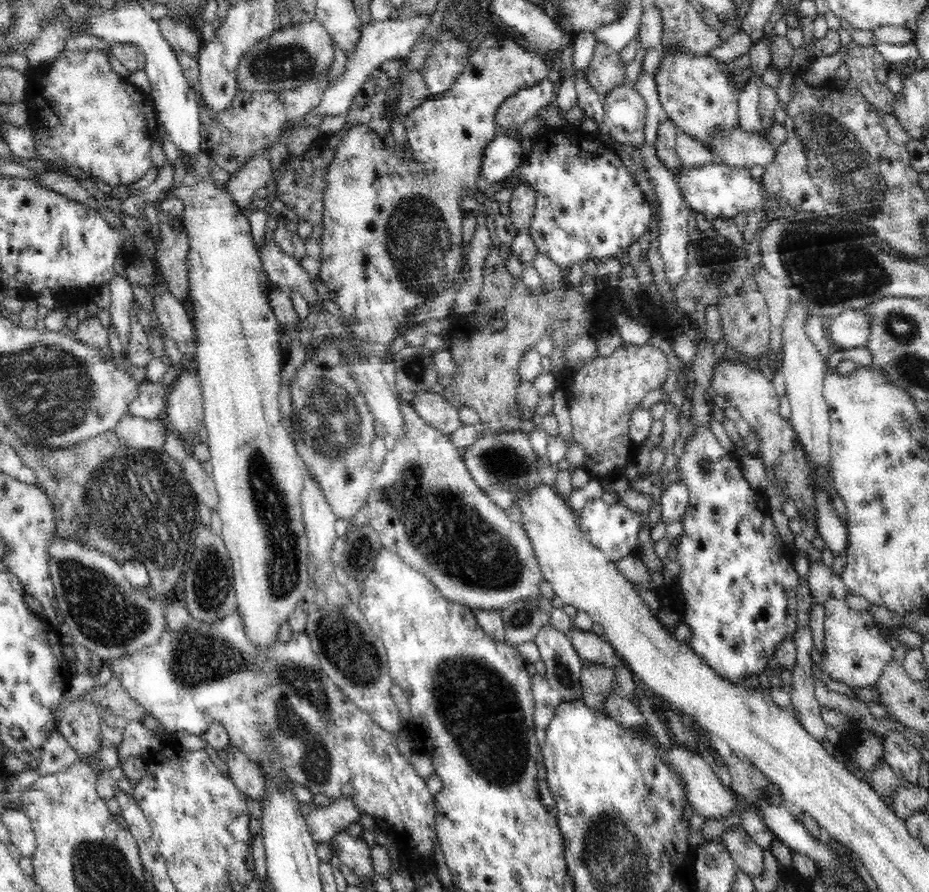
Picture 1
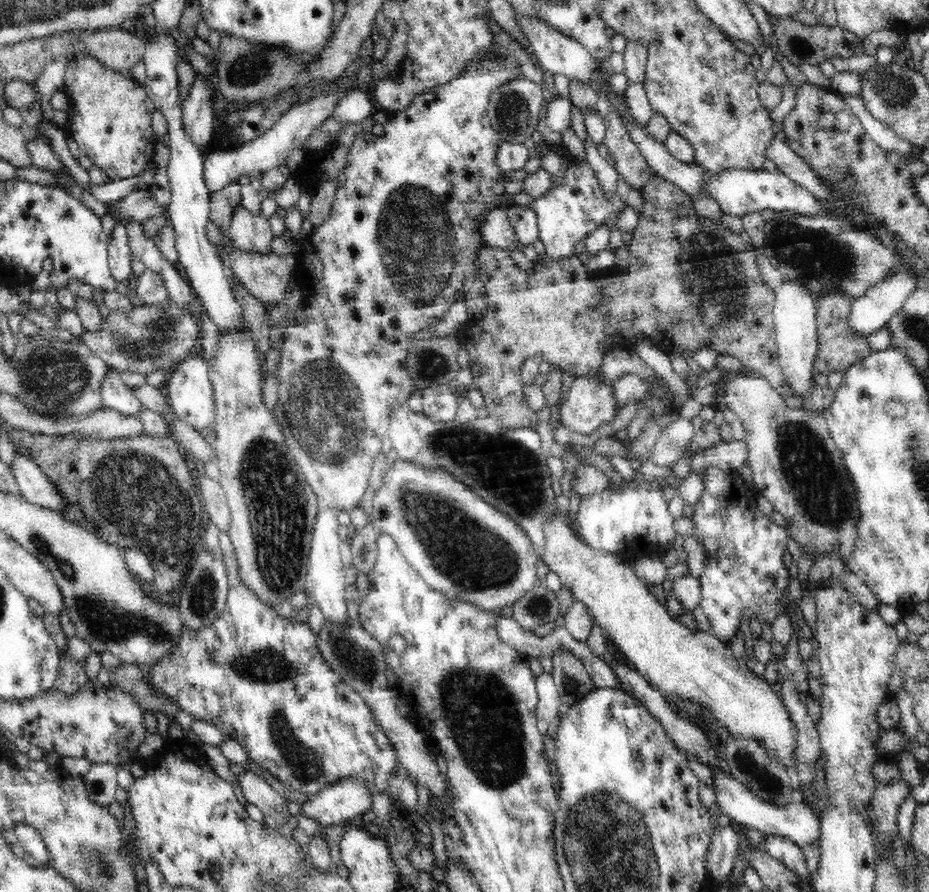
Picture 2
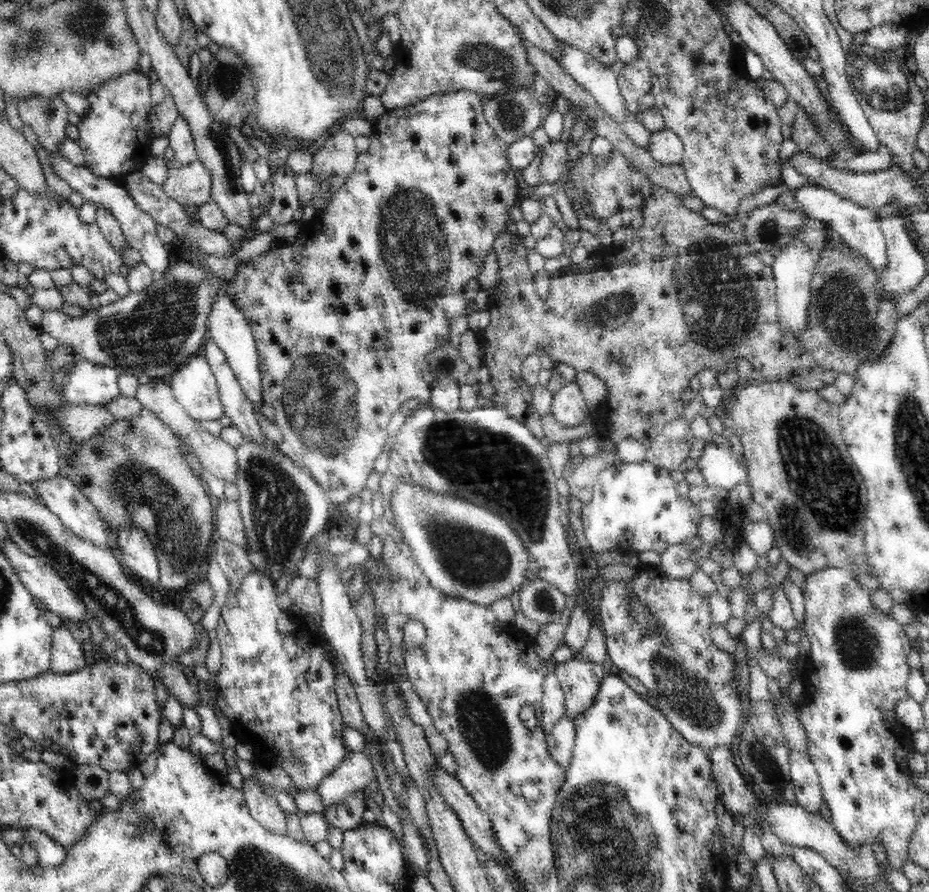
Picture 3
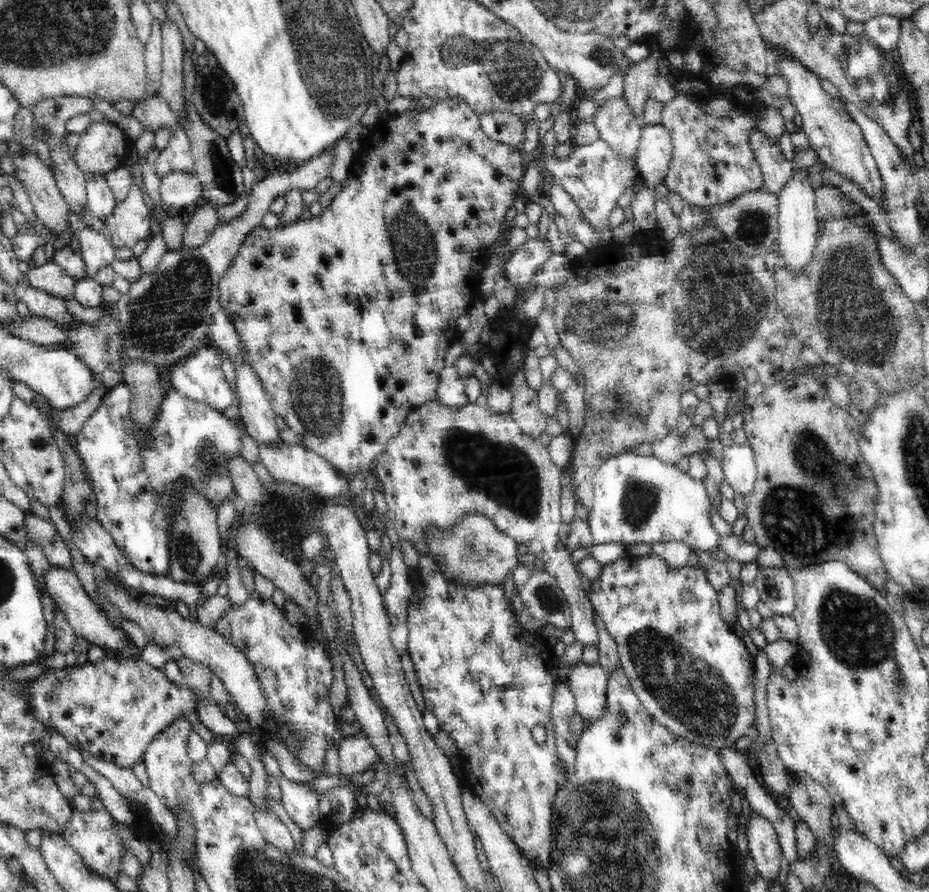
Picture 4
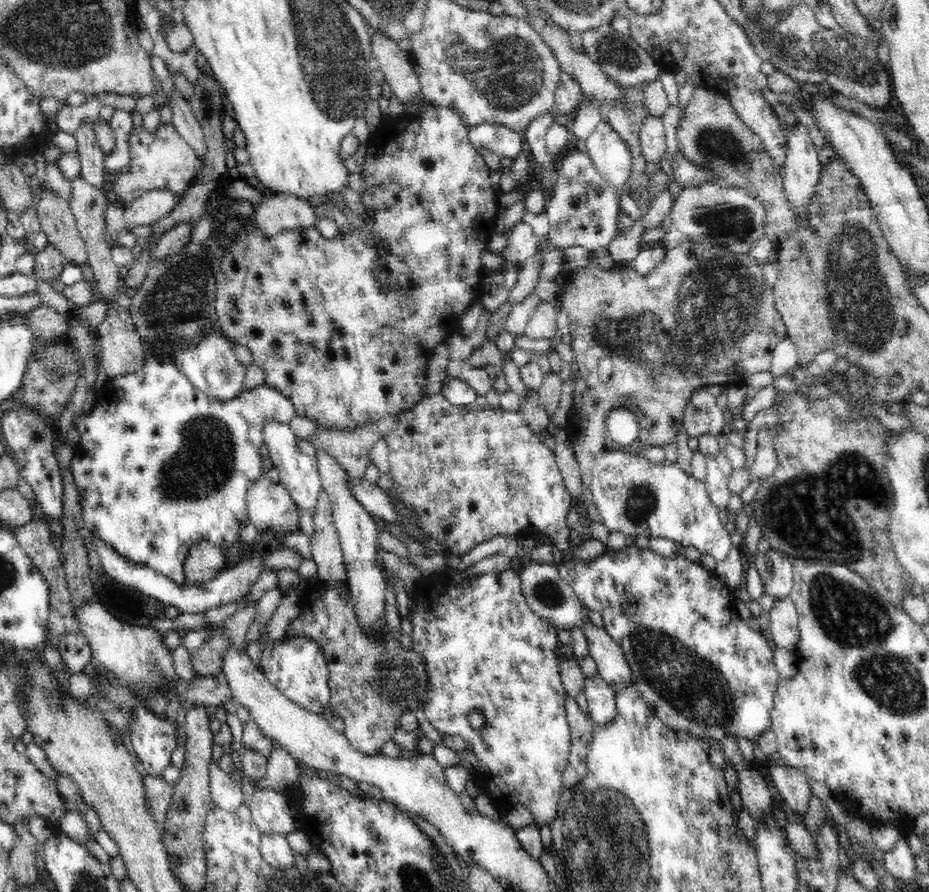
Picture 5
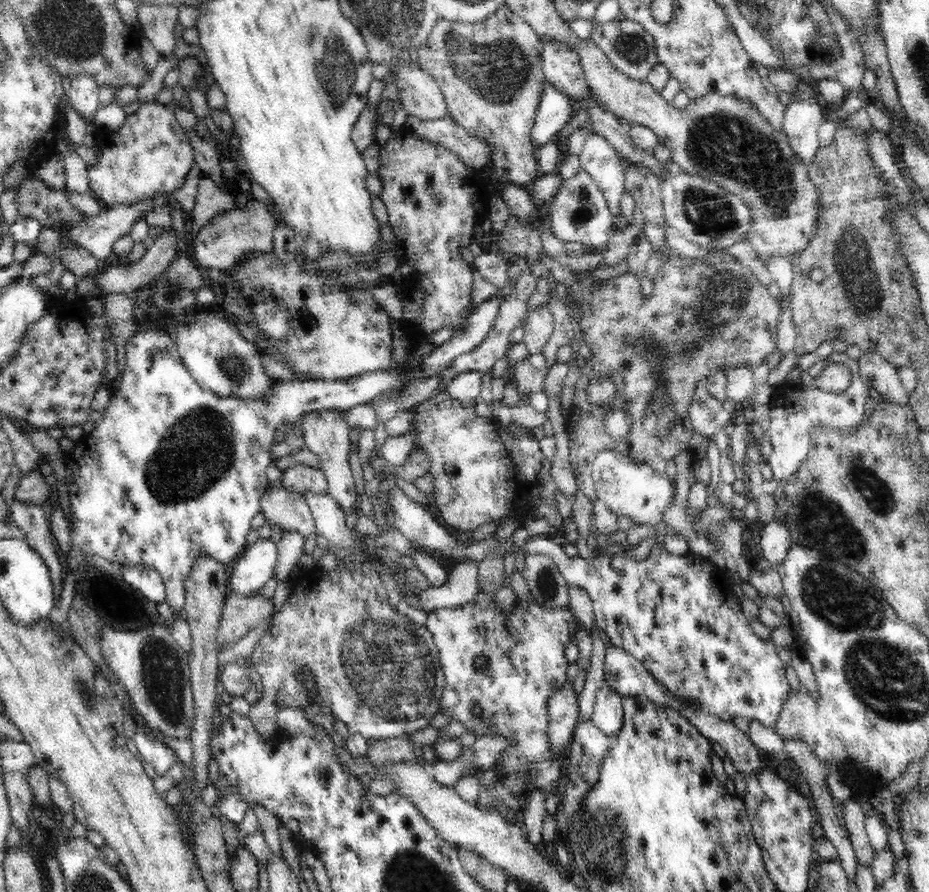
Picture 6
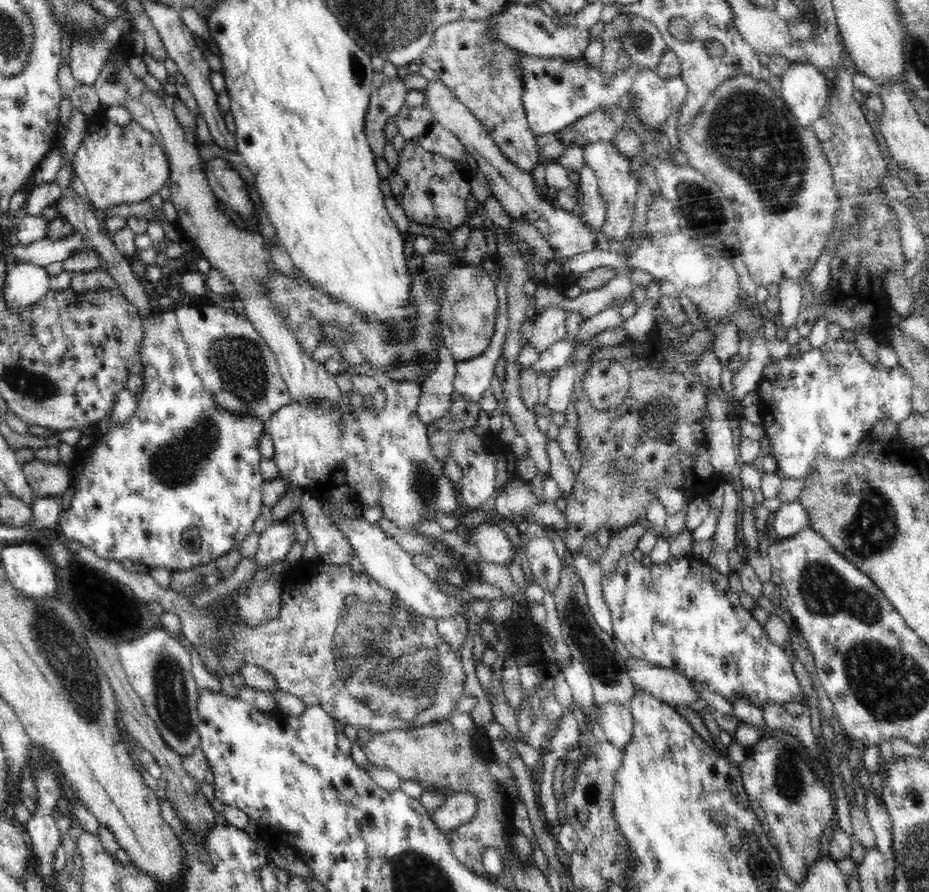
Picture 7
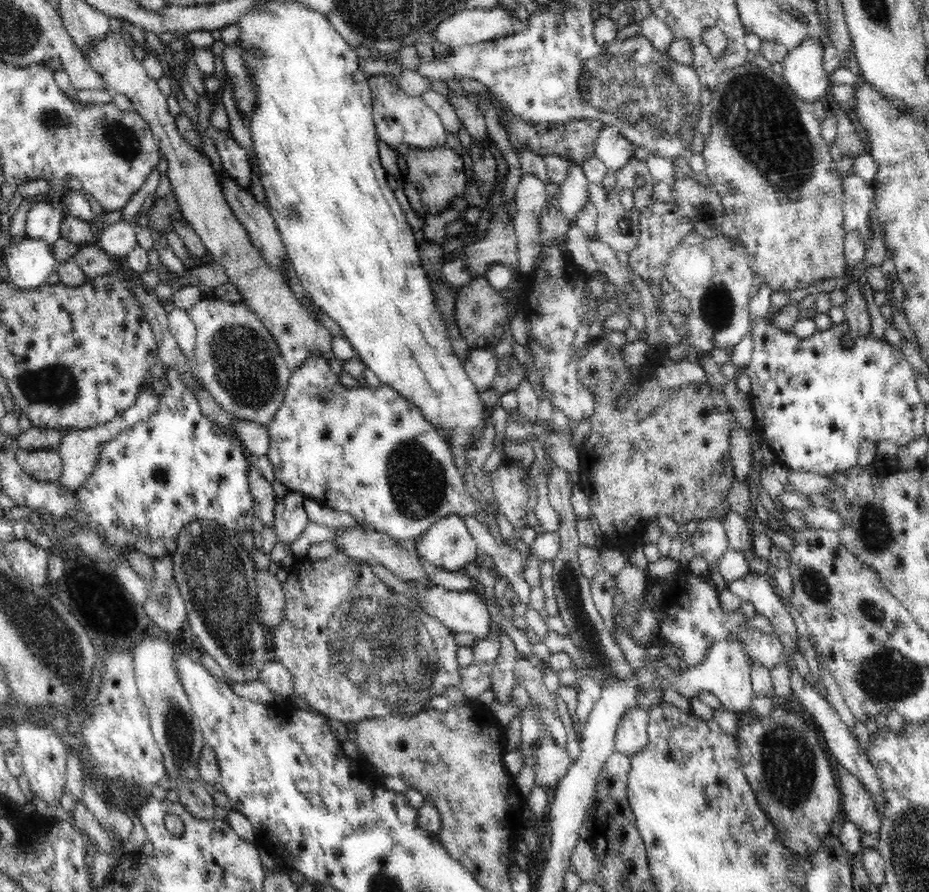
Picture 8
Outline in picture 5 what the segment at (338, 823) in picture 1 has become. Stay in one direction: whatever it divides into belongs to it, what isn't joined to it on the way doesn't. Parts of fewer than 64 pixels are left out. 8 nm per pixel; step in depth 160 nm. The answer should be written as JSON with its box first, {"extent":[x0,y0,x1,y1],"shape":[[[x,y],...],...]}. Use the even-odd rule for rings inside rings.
{"extent":[285,580,428,756],"shape":[[[310,580],[300,592],[300,614],[287,626],[285,635],[307,635],[322,646],[331,670],[329,708],[334,716],[341,716],[345,724],[345,735],[352,748],[365,756],[377,755],[400,726],[400,718],[406,710],[418,710],[428,700],[426,667],[423,658],[414,648],[404,648],[392,632],[380,640],[371,640],[357,626],[356,611],[348,583],[332,587],[322,580]]]}

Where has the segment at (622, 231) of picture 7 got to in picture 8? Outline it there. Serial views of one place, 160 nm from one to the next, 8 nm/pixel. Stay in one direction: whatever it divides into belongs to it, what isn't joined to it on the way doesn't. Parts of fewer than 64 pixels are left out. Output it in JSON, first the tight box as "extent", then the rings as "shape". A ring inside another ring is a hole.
{"extent":[581,152,656,254],"shape":[[[593,152],[582,162],[581,166],[587,178],[589,198],[598,211],[597,238],[609,244],[616,254],[618,252],[631,253],[637,246],[640,234],[639,218],[641,212],[644,207],[648,207],[656,201],[652,198],[656,182],[652,178],[647,163],[633,156],[624,166],[610,172],[609,168]],[[624,189],[630,189],[634,193],[631,210],[626,210],[620,203],[620,192]],[[622,218],[629,218],[632,222],[632,233],[629,235],[622,235],[620,229],[618,229],[618,221]]]}

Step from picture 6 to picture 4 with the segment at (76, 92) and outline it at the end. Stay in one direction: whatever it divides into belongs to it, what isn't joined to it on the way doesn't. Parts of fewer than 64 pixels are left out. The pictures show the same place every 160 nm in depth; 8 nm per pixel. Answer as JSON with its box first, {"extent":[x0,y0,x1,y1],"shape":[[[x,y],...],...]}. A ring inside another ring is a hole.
{"extent":[86,173,117,220],"shape":[[[96,173],[88,175],[86,189],[91,215],[102,220],[110,216],[117,202],[108,186],[106,177]]]}

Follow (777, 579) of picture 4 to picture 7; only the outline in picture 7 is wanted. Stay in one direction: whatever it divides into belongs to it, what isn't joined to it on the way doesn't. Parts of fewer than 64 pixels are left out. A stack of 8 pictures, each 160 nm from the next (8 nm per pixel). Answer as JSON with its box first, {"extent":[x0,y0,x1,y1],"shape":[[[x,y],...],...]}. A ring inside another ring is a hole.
{"extent":[769,501,810,542],"shape":[[[783,501],[781,507],[771,514],[769,534],[772,542],[792,538],[794,534],[810,528],[808,512],[796,501]]]}

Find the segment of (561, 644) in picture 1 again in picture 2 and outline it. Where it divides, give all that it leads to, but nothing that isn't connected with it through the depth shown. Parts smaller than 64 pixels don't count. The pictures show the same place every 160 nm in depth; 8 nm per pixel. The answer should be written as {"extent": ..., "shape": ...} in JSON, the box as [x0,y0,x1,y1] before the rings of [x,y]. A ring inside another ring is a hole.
{"extent":[551,649,593,705],"shape":[[[558,649],[551,658],[554,665],[551,675],[562,703],[574,705],[593,691],[592,677],[570,650]]]}

